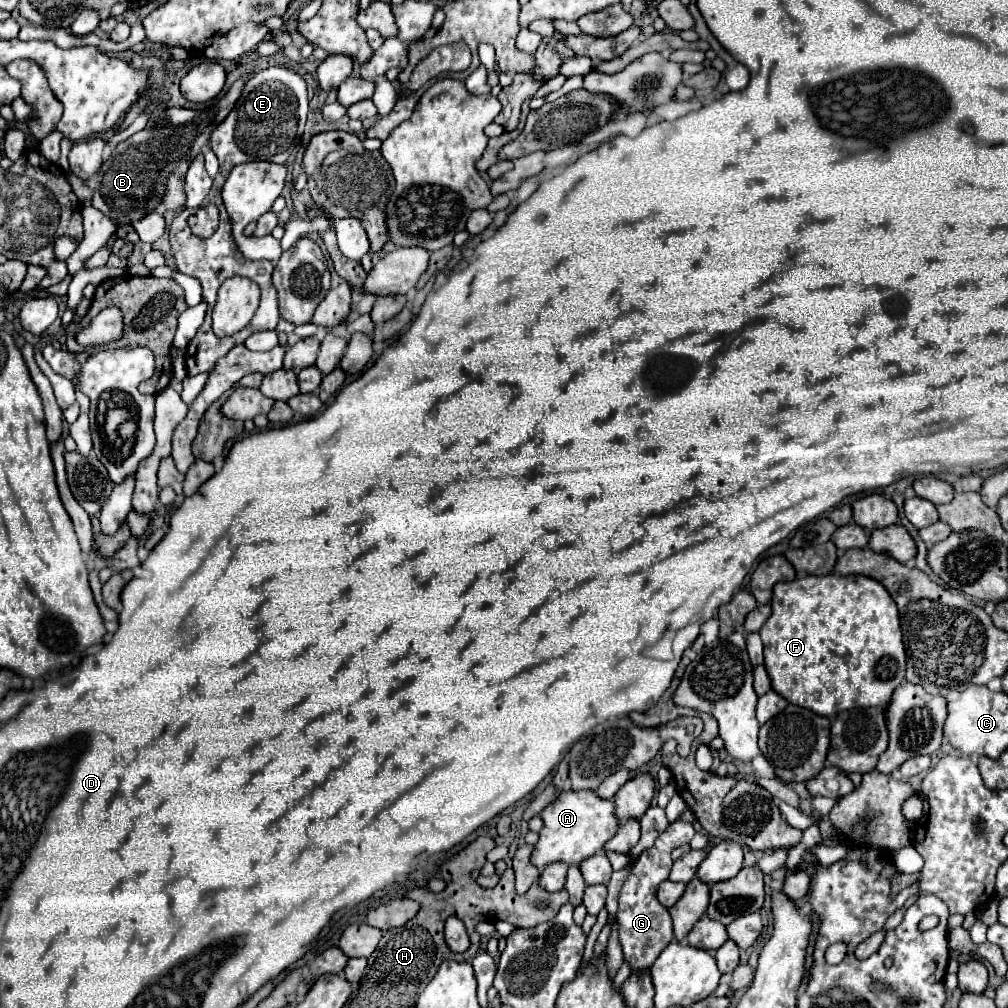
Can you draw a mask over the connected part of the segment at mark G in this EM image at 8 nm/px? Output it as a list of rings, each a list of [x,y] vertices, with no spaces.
[[[672,822],[654,842],[652,848],[644,850],[634,866],[632,866],[632,874],[628,876],[628,880],[622,886],[622,892],[618,896],[618,938],[620,938],[620,946],[624,952],[624,962],[630,966],[632,974],[642,974],[644,970],[648,970],[654,960],[658,958],[658,954],[674,940],[674,932],[672,932],[672,918],[668,914],[668,908],[664,908],[658,898],[658,886],[660,882],[664,882],[670,874],[672,868],[672,850],[688,844],[692,840],[692,836],[696,834],[694,826],[690,822]]]

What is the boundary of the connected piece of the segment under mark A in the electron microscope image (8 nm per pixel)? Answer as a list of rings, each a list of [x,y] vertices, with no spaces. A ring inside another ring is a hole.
[[[592,790],[582,792],[562,792],[550,806],[542,810],[542,830],[540,840],[534,846],[530,862],[540,870],[552,862],[566,862],[566,864],[580,864],[582,860],[594,856],[602,850],[602,846],[616,834],[620,822],[614,816],[614,802],[596,798]]]

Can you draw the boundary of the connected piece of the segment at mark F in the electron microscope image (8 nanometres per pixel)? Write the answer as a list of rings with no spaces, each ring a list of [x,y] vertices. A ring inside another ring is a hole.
[[[804,576],[792,582],[778,582],[774,586],[774,596],[772,596],[772,614],[766,620],[764,628],[760,630],[760,638],[764,642],[764,666],[768,670],[768,676],[772,680],[772,688],[786,698],[790,704],[796,704],[800,708],[808,708],[820,716],[826,718],[836,718],[838,712],[852,710],[856,706],[880,706],[886,708],[890,704],[892,692],[904,682],[904,672],[906,672],[906,652],[902,644],[902,630],[900,630],[900,618],[898,618],[898,608],[896,602],[890,598],[890,594],[880,586],[880,582],[868,578],[868,576]]]

